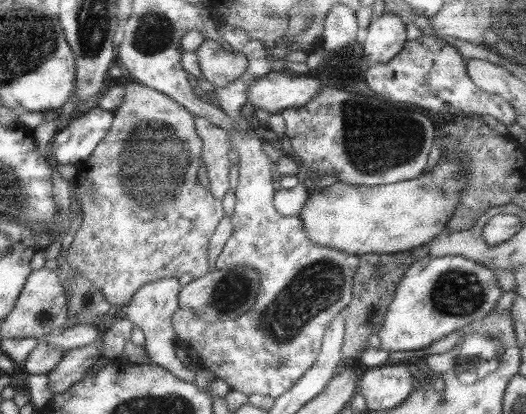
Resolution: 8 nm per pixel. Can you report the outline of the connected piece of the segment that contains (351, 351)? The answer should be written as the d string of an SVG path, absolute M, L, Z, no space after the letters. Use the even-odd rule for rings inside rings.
M420 245L414 249L394 253L394 255L365 254L358 256L358 267L354 270L352 278L352 297L348 305L341 309L344 316L344 335L342 347L340 347L340 359L344 365L354 363L362 351L368 348L368 339L371 334L377 334L386 308L394 296L396 284L402 278L402 274L412 263L427 257L427 245Z

